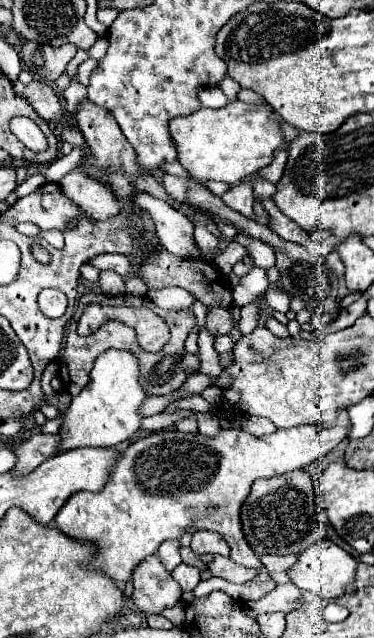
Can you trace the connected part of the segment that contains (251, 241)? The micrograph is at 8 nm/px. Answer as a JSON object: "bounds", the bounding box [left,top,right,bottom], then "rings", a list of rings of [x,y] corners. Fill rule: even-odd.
{"bounds":[235,234,275,270],"rings":[[[239,234],[235,240],[245,246],[247,256],[253,260],[253,266],[259,266],[263,270],[275,266],[275,252],[265,242],[259,242],[259,238],[247,238],[245,234]]]}

